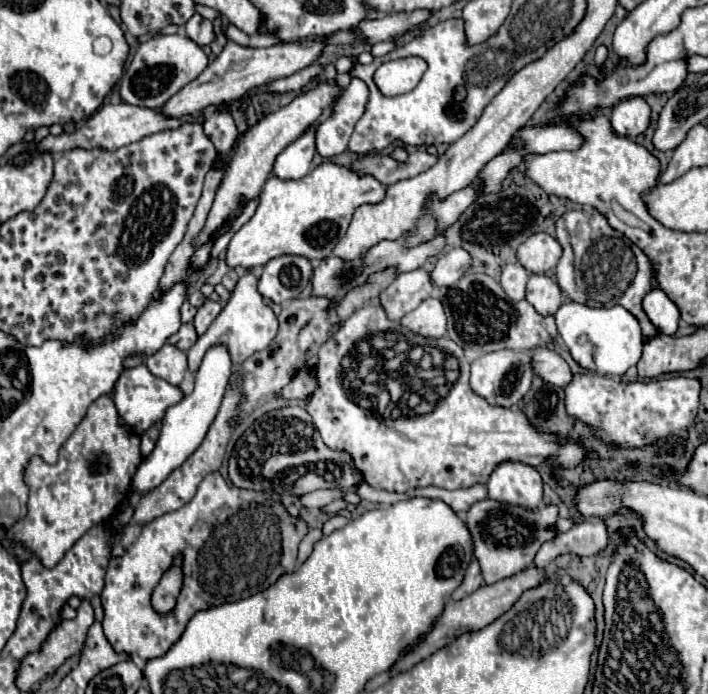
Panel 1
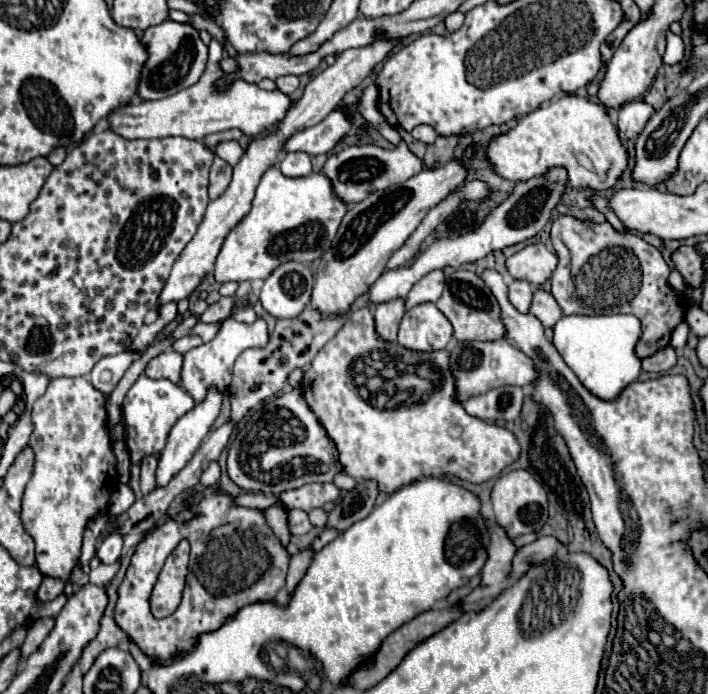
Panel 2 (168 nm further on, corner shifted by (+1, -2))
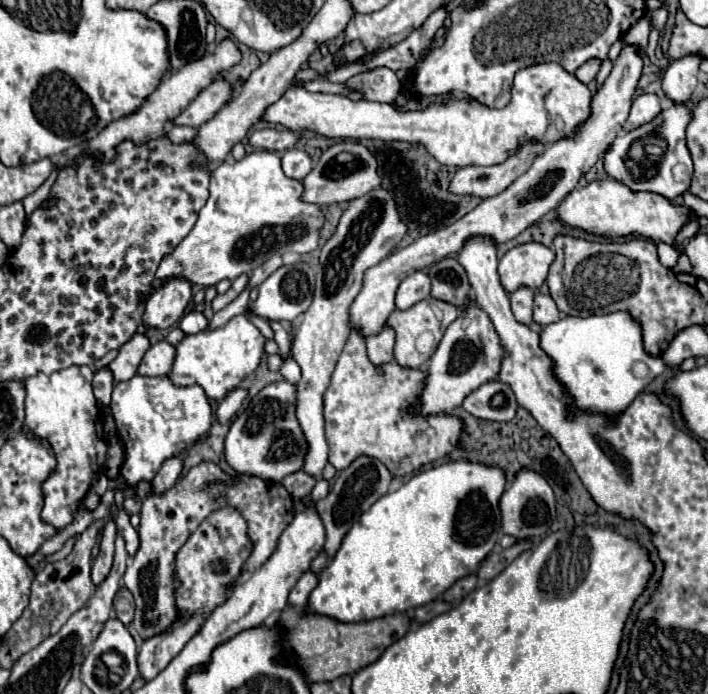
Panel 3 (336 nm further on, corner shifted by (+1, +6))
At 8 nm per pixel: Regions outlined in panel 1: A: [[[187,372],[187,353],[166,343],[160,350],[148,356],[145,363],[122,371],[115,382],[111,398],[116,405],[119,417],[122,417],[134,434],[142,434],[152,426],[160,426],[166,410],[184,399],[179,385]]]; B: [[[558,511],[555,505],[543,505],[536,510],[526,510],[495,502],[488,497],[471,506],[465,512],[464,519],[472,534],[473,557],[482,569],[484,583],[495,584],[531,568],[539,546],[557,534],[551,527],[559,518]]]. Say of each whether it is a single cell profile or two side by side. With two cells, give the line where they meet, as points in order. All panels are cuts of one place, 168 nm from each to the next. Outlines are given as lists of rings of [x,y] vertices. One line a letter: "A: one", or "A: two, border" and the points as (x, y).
A: two, border (145, 363), (146, 367), (157, 377), (161, 377), (171, 384), (178, 386)
B: one

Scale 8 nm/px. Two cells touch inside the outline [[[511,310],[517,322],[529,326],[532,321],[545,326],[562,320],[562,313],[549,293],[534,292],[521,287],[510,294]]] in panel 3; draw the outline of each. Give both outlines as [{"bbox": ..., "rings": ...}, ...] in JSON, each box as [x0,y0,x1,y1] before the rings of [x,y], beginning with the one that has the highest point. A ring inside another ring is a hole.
[{"bbox":[510,287,535,326],"rings":[[[521,287],[510,294],[511,310],[517,322],[529,326],[532,322],[535,292],[529,288]]]},{"bbox":[532,292,562,326],"rings":[[[535,292],[532,321],[541,324],[541,326],[545,326],[552,322],[562,320],[562,317],[562,313],[557,308],[555,301],[549,293],[542,294]]]}]

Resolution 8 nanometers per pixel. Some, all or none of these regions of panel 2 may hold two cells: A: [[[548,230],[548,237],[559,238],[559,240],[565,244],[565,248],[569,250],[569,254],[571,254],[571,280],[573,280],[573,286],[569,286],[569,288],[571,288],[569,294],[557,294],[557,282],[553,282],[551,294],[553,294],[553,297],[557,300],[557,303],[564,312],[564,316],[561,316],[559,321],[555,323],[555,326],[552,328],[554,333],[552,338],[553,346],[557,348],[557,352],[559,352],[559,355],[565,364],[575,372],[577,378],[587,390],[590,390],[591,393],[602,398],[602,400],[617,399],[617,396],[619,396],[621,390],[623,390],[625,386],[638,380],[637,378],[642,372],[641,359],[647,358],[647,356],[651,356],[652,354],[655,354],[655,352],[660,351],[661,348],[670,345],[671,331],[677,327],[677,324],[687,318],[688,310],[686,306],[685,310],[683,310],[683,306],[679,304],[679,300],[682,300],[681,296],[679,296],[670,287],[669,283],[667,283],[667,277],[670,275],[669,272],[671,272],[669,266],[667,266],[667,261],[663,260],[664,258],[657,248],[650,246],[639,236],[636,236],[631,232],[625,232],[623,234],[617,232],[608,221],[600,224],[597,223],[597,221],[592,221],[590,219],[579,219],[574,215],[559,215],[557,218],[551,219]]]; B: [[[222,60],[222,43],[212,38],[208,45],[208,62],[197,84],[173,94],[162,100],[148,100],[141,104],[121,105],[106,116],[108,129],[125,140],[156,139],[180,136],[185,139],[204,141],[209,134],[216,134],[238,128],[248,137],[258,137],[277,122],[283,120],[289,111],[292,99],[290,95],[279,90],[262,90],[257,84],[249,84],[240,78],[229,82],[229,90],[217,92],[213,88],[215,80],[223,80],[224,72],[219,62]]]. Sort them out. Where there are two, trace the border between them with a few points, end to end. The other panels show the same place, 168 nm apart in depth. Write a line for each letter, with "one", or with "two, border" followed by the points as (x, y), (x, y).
A: two, border (564, 315), (632, 313), (641, 325), (641, 336), (634, 348), (640, 359)
B: one

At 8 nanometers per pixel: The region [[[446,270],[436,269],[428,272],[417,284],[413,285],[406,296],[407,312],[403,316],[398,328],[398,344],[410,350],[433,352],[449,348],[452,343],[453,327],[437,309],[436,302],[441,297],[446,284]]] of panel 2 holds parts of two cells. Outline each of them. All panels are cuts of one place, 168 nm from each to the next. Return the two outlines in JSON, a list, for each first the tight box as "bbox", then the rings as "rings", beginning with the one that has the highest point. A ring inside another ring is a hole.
[{"bbox":[406,269,446,309],"rings":[[[444,269],[432,270],[417,281],[406,296],[406,307],[410,309],[416,304],[436,303],[445,289],[446,273]]]},{"bbox":[398,302,453,352],"rings":[[[425,302],[407,309],[398,328],[398,344],[410,350],[433,352],[449,348],[453,327],[436,303]]]}]

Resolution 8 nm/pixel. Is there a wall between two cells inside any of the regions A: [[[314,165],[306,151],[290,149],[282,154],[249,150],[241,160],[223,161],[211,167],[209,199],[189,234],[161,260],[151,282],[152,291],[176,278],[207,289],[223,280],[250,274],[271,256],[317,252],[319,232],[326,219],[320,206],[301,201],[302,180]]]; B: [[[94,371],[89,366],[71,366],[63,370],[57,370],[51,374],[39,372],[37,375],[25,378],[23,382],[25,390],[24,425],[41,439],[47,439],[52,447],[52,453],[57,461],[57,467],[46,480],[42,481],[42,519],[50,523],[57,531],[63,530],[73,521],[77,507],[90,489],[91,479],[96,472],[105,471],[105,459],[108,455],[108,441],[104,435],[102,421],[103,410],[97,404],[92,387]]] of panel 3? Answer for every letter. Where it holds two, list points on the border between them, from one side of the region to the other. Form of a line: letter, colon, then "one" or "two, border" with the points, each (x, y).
A: two, border (280, 154), (279, 161), (282, 171), (288, 177), (301, 181)
B: one

